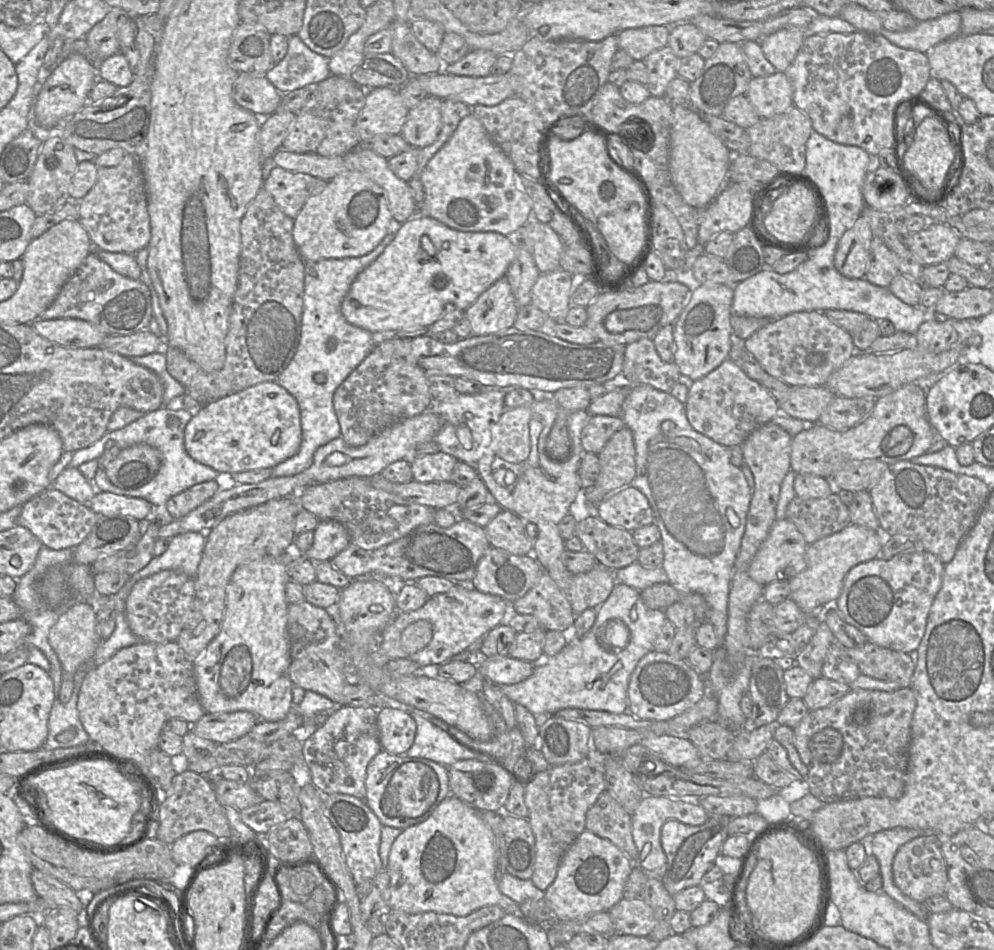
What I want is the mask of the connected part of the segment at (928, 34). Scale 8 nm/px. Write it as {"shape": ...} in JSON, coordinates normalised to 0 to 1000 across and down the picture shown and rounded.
{"shape":[[[959,12],[938,21],[926,22],[912,33],[899,34],[887,29],[883,35],[903,49],[933,56],[943,46],[964,37],[966,29],[966,12]]]}

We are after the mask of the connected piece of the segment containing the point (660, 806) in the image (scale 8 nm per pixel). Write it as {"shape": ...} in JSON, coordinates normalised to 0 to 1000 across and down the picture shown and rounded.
{"shape":[[[646,831],[646,841],[636,858],[636,882],[642,896],[641,909],[652,923],[665,925],[671,915],[671,902],[665,888],[665,872],[672,863],[681,863],[695,869],[709,866],[713,861],[704,846],[694,846],[684,841],[657,838]]]}

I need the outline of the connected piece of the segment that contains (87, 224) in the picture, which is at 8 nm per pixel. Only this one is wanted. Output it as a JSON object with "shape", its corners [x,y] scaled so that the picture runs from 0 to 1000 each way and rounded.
{"shape":[[[127,162],[124,169],[115,176],[99,176],[98,191],[78,215],[79,234],[88,243],[94,259],[109,265],[136,267],[147,261],[152,252],[151,228],[144,181],[135,162]]]}

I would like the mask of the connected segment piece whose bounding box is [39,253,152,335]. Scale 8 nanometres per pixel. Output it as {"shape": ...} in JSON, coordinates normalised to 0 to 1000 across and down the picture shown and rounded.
{"shape":[[[91,266],[39,335],[77,335],[92,340],[107,353],[134,352],[149,347],[153,335],[151,305],[141,295],[118,287],[96,266]]]}

